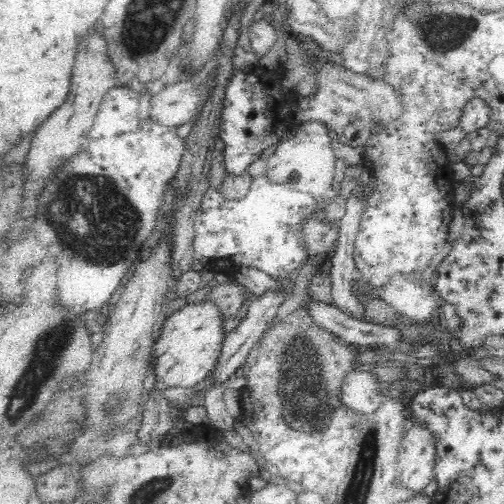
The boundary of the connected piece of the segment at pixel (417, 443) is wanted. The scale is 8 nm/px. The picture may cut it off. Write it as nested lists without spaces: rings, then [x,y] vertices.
[[[414,424],[402,440],[398,454],[402,482],[408,490],[421,492],[434,480],[434,437],[423,426]]]

